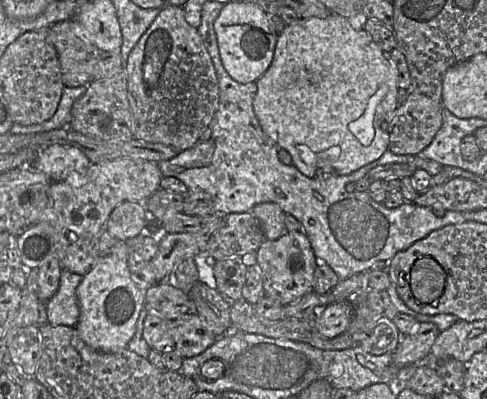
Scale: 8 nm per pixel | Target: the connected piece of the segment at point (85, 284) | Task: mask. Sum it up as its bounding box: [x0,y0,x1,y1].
[75,244,145,353]

